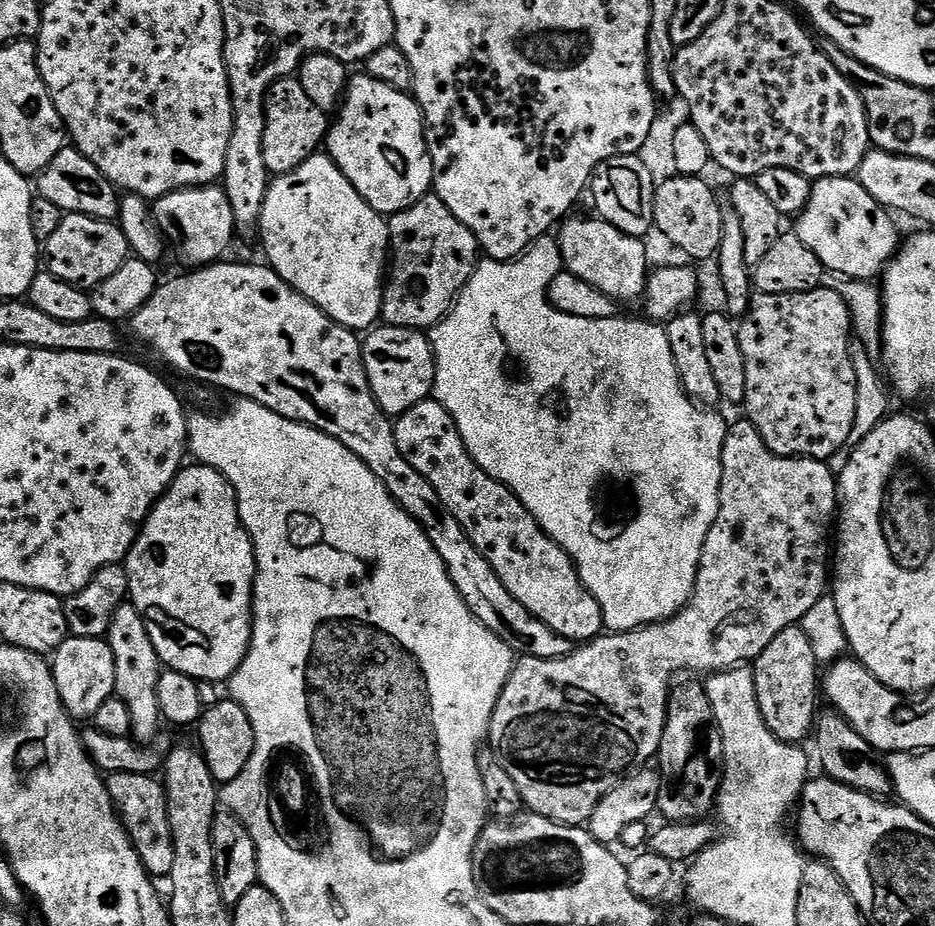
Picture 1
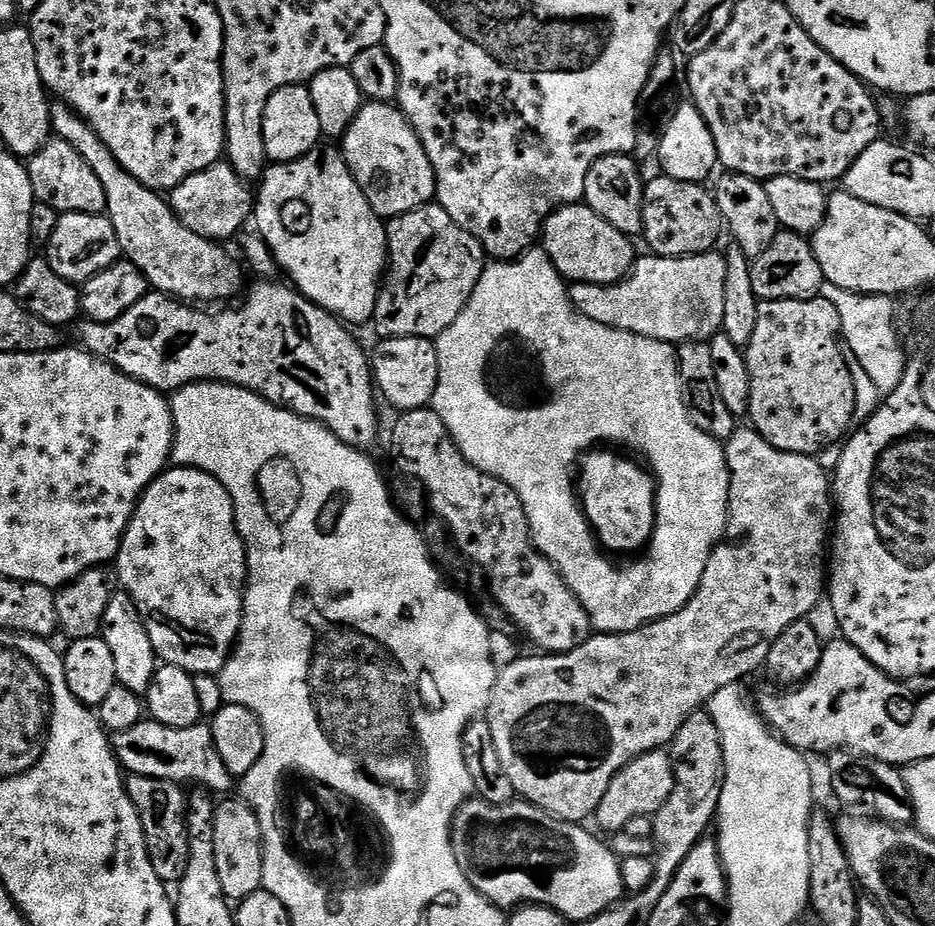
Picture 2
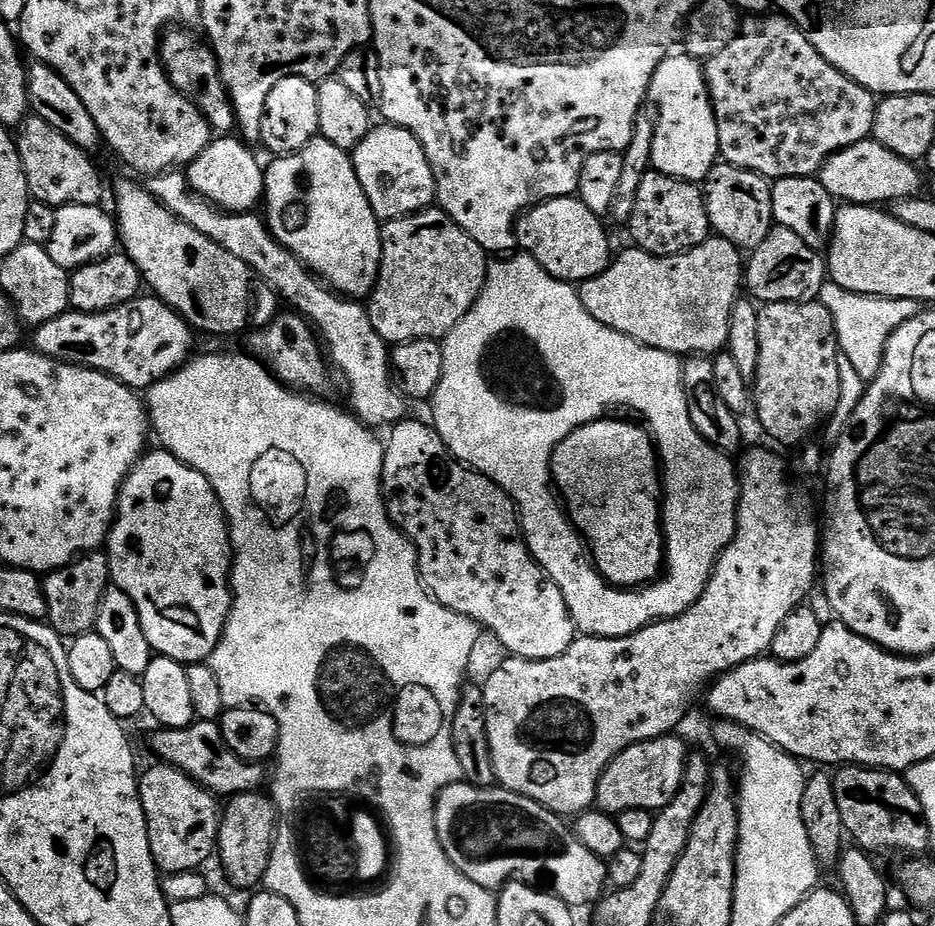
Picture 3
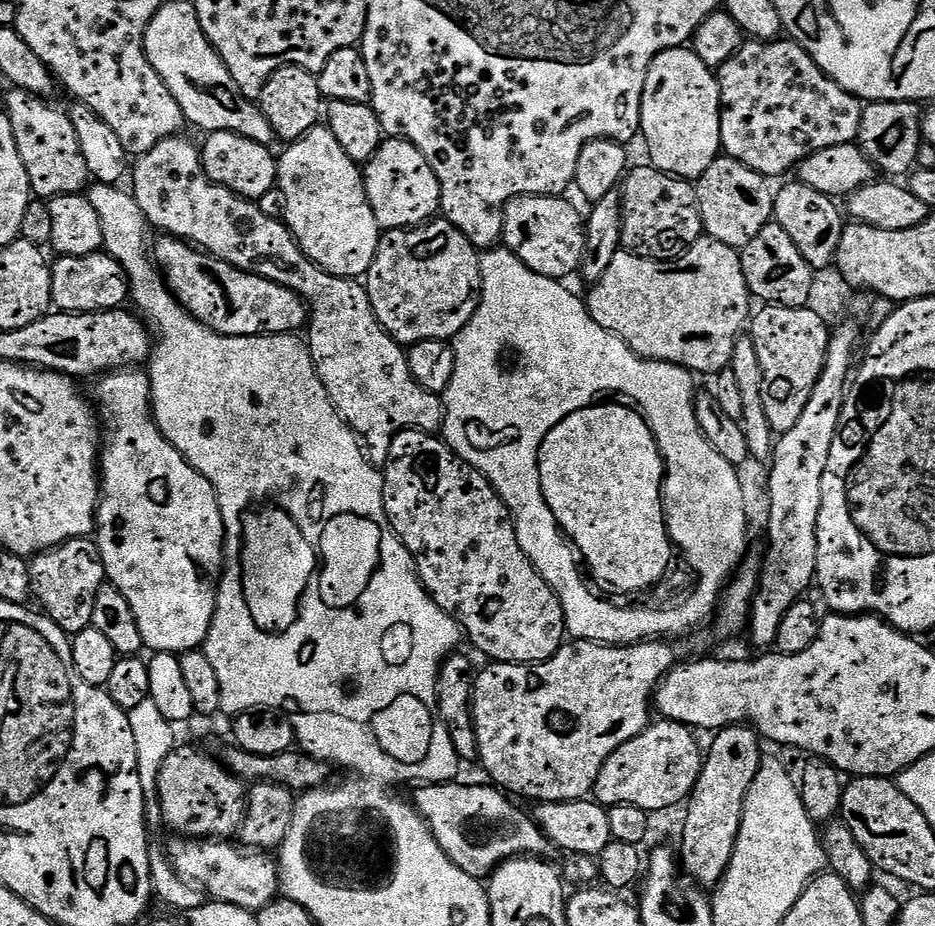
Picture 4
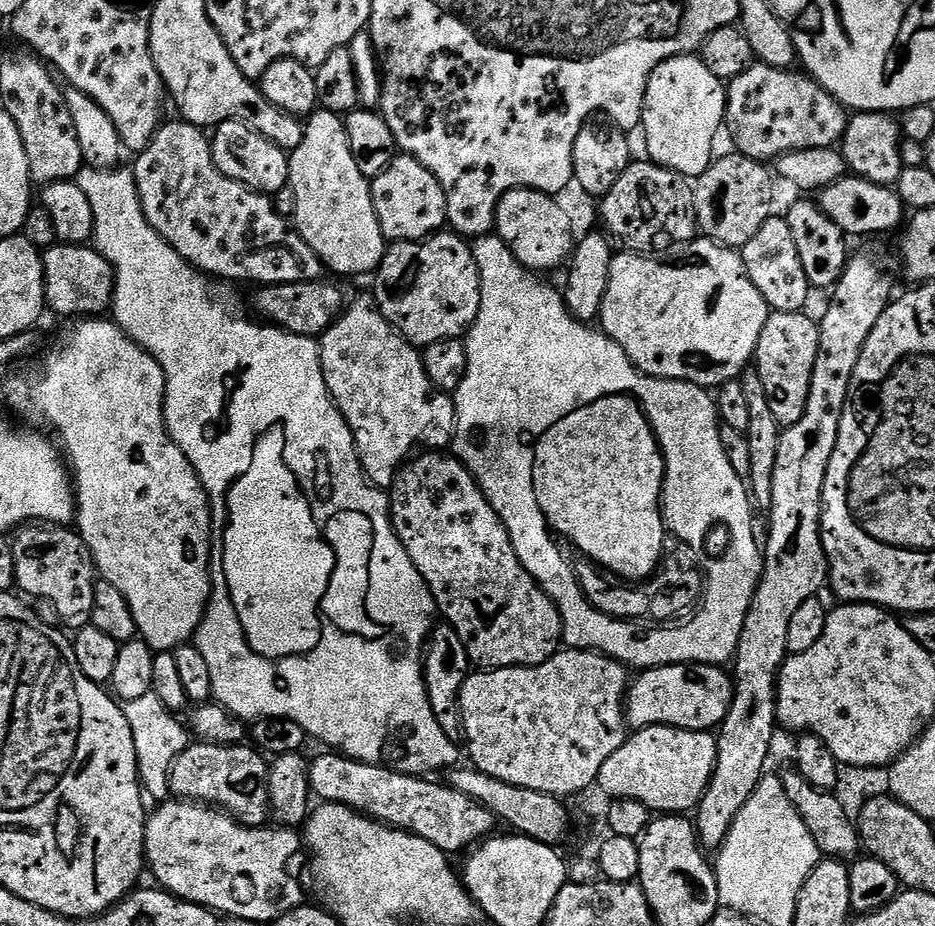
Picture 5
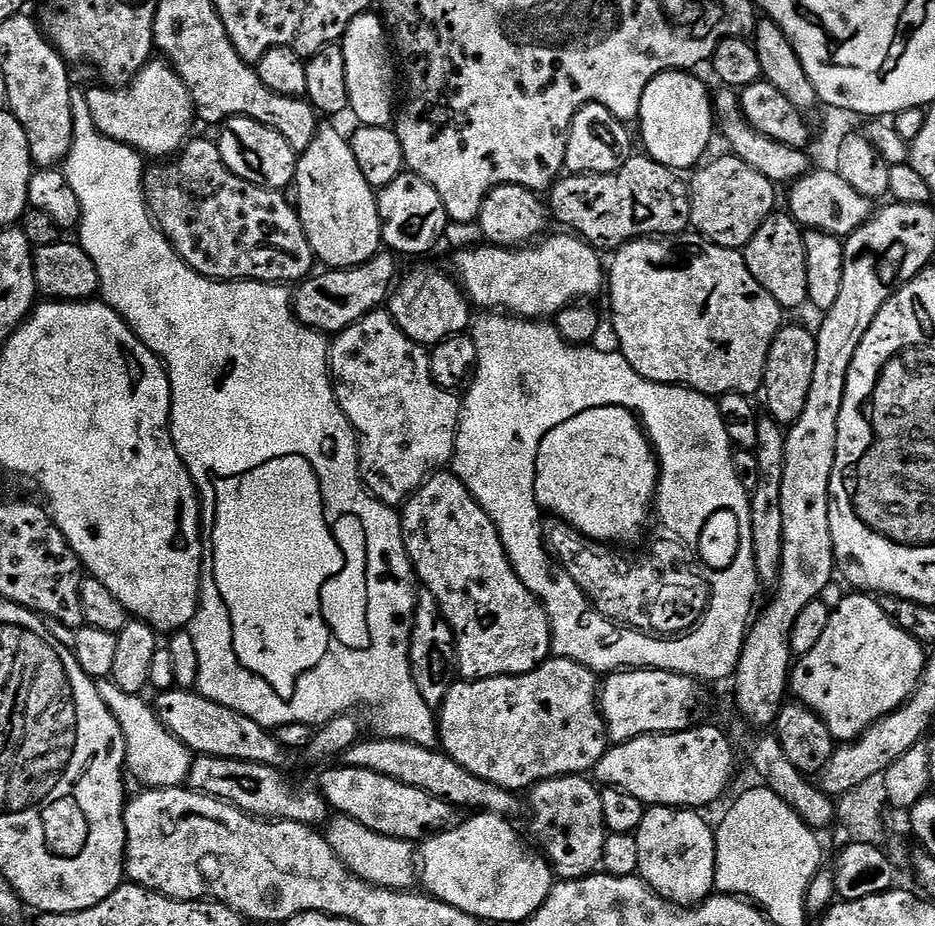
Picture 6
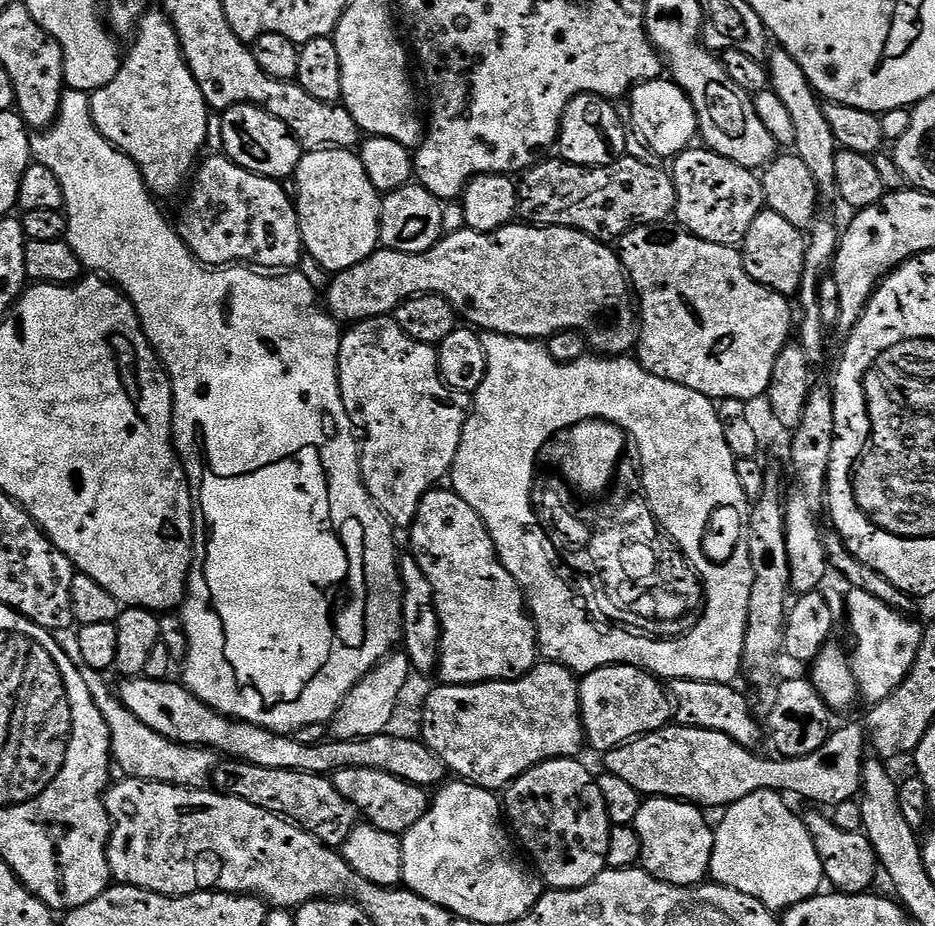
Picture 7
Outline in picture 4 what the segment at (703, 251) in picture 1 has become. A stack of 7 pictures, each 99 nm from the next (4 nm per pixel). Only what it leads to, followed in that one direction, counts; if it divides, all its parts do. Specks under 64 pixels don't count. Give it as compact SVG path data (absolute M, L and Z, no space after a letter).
M653 166L635 168L622 181L624 209L620 243L627 251L647 260L677 260L705 235L695 183Z

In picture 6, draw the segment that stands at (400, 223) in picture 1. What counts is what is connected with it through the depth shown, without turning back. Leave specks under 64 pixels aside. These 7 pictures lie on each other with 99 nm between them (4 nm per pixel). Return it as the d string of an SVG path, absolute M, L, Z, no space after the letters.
M420 268L417 272L410 273L405 280L403 277L386 301L386 310L392 315L396 325L414 342L425 346L467 333L470 328L470 301L459 283L445 272L439 272L436 268Z

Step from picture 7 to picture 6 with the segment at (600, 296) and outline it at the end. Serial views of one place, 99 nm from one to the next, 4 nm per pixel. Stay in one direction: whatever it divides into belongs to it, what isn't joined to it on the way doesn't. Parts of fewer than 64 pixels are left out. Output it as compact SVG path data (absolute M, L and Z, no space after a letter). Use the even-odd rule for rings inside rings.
M575 234L564 235L568 236L541 239L540 248L461 248L455 253L451 271L469 301L484 308L480 310L499 310L525 320L552 318L571 304L592 298L588 296L601 295L606 288L606 264L600 261L601 253ZM377 254L371 256L365 264L359 264L353 268L324 270L321 276L313 274L299 281L297 288L300 289L295 289L292 298L292 311L296 313L297 320L302 321L304 325L314 329L315 332L335 334L361 320L367 312L377 311L387 301L394 285L397 283L398 275L396 276L395 259L397 260L397 257L392 254Z

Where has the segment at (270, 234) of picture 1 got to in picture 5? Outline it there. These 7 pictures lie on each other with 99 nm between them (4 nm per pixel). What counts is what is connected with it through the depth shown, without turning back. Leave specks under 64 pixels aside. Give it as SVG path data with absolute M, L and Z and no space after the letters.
M317 110L307 117L304 124L304 137L298 147L291 152L288 157L288 182L290 185L290 193L292 192L292 200L296 203L296 220L294 219L294 227L299 232L300 237L304 239L310 246L310 250L314 250L314 254L318 254L321 265L325 269L328 268L332 272L337 272L340 276L360 276L363 272L368 274L375 273L380 267L382 258L386 251L386 241L380 223L378 222L378 214L374 210L374 202L372 201L372 186L369 177L362 174L362 170L358 170L358 165L354 163L354 154L350 154L350 138L346 138L346 126L343 119L335 112L325 112Z

